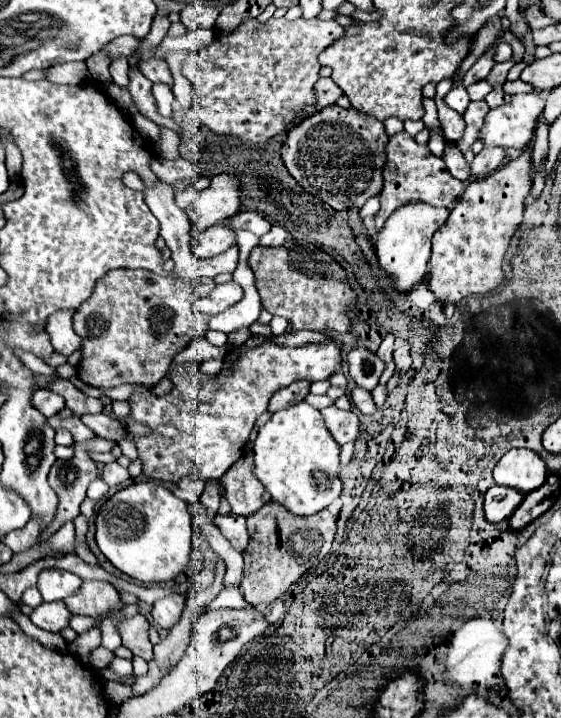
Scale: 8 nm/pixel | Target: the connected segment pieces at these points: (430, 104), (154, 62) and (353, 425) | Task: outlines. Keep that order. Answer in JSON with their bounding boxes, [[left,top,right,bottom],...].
[[423,97,441,131],[139,59,173,85],[321,405,359,445]]

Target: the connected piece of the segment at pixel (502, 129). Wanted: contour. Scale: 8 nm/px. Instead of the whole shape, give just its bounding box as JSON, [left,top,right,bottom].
[479,93,543,149]

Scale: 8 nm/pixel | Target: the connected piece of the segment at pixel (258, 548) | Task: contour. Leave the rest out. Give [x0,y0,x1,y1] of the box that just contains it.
[241,501,335,605]

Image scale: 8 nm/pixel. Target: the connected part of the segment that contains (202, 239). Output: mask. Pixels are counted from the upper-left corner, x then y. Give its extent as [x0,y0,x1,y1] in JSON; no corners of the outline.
[193,225,235,259]

